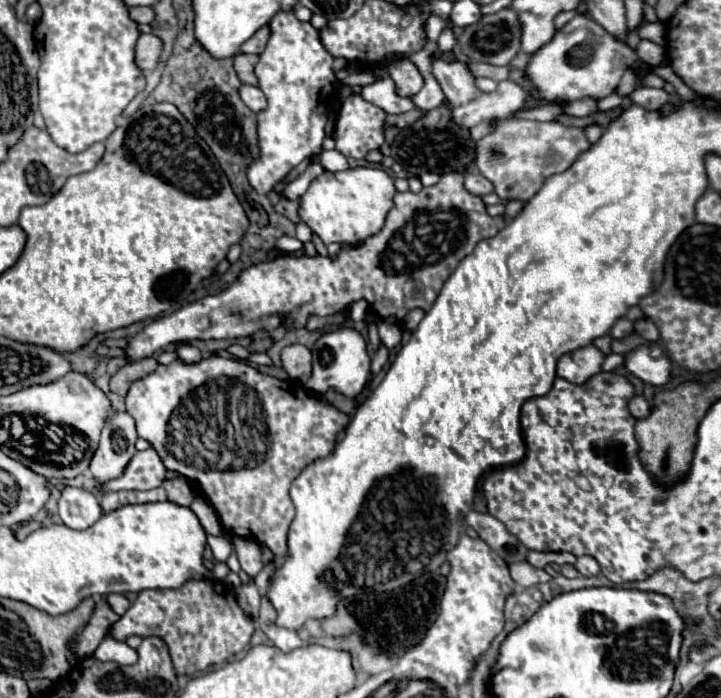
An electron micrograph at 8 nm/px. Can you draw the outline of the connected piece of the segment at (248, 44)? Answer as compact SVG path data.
M265 25L261 27L251 39L247 39L243 45L241 45L241 53L261 53L267 45L267 39L271 35L271 29Z

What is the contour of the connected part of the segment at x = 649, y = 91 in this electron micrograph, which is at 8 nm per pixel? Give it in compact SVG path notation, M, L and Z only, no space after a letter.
M639 85L629 97L631 97L631 101L635 105L639 105L639 107L643 107L647 111L657 111L657 109L661 109L669 101L679 103L677 97L665 93L663 89L653 89L653 87L645 87L645 85Z

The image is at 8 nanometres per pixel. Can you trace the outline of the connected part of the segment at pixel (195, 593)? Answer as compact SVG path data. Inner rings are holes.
M187 581L179 589L145 589L137 595L135 603L111 627L109 637L125 641L131 635L161 637L169 651L179 675L193 675L213 665L225 663L249 645L255 623L237 605L233 591L221 581Z

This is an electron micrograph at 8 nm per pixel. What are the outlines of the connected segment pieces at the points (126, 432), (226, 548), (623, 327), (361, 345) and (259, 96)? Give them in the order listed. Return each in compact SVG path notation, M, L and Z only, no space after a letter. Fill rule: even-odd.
M113 413L103 427L99 449L91 459L91 475L99 483L117 479L137 451L135 441L137 431L133 417L129 413Z
M209 535L207 541L209 541L209 547L215 553L215 559L217 561L227 561L227 557L229 557L229 553L233 549L231 541L227 537L223 537L223 535Z
M621 317L611 329L611 337L615 337L615 339L623 339L623 337L627 337L631 333L633 333L633 323L629 319L625 319L625 317Z
M343 327L323 333L317 339L313 347L313 375L305 383L305 389L315 395L323 395L329 387L335 387L339 393L347 397L357 397L369 379L369 373L371 373L371 359L367 355L363 335L353 327Z
M243 85L243 87L239 89L239 93L241 93L243 103L245 103L251 111L259 113L259 111L263 111L263 109L267 107L267 99L265 99L265 95L263 95L263 91L261 91L259 87Z

